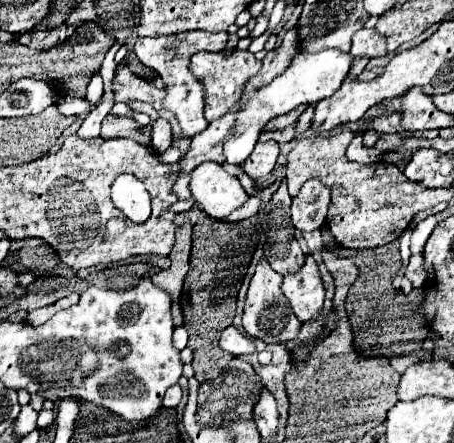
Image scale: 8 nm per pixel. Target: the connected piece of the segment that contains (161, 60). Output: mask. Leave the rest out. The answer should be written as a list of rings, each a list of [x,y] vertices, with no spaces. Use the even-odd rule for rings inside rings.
[[[187,31],[187,33],[177,33],[177,35],[169,35],[169,37],[147,37],[147,39],[137,39],[133,53],[137,55],[137,59],[153,69],[163,83],[167,85],[167,97],[163,99],[163,109],[173,111],[179,119],[179,125],[183,129],[185,137],[193,137],[197,133],[201,133],[209,123],[203,117],[203,107],[205,107],[205,87],[203,83],[189,71],[189,63],[191,57],[199,51],[209,51],[209,53],[219,53],[225,49],[227,45],[227,31],[221,33],[209,33],[209,31]]]

